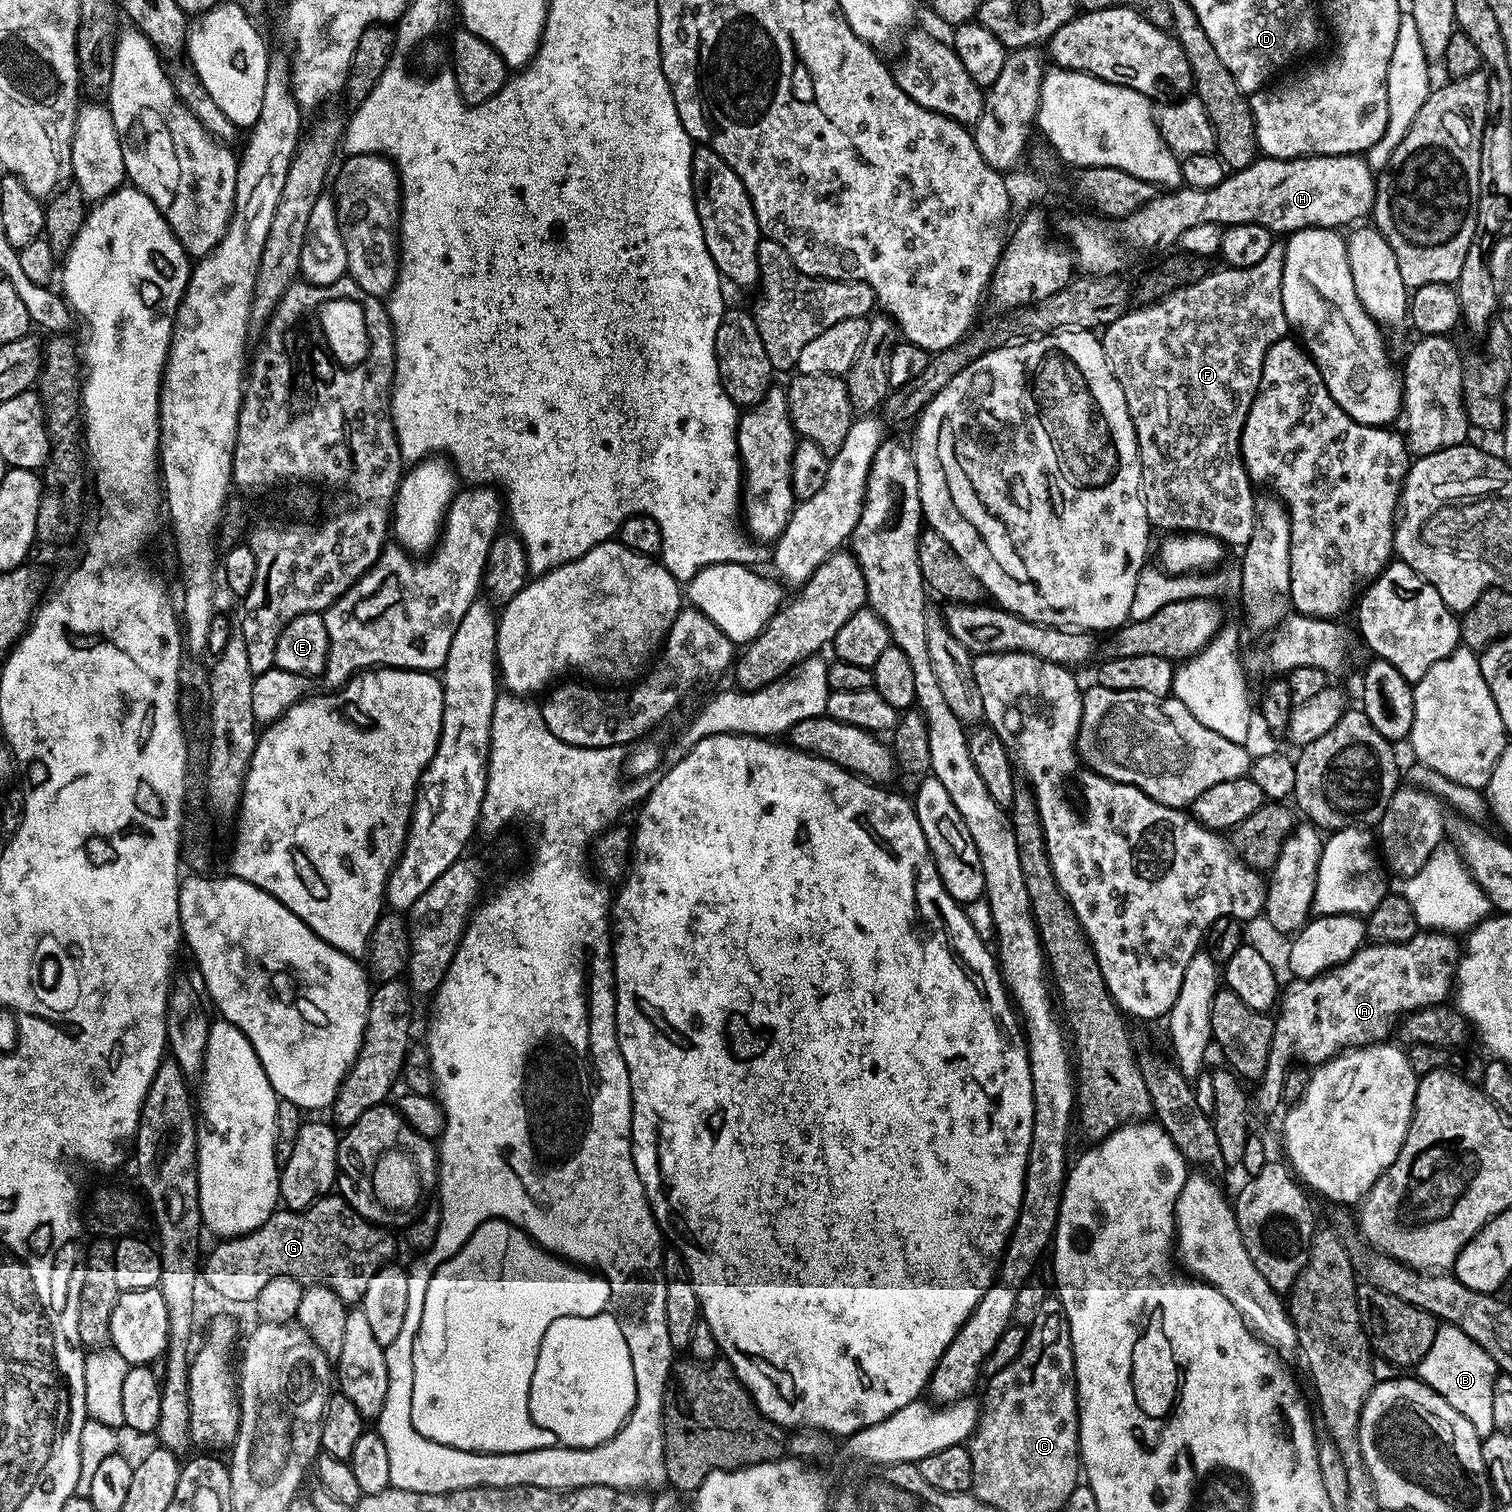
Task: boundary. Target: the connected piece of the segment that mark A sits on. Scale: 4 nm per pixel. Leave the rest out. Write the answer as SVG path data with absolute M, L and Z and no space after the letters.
M1420 930L1414 938L1401 944L1378 944L1368 942L1360 947L1348 961L1342 962L1320 976L1293 979L1288 989L1283 989L1274 1016L1276 1029L1272 1035L1272 1049L1264 1076L1258 1082L1260 1088L1254 1094L1254 1108L1260 1112L1272 1112L1282 1104L1284 1077L1293 1067L1292 1060L1300 1059L1304 1066L1319 1066L1339 1056L1350 1048L1365 1044L1379 1044L1393 1035L1398 1021L1419 1008L1434 1008L1449 999L1454 988L1454 973L1458 959L1458 944L1447 932Z

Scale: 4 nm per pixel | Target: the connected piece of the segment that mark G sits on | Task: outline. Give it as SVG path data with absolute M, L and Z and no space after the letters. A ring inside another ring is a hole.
M329 1194L321 1196L316 1203L310 1205L309 1208L303 1210L277 1210L273 1212L271 1218L262 1226L258 1226L258 1230L247 1232L245 1236L233 1236L231 1238L224 1238L219 1241L220 1245L213 1250L212 1253L207 1253L206 1259L202 1264L202 1280L209 1284L218 1295L224 1300L229 1300L232 1304L248 1304L251 1305L258 1298L258 1290L262 1290L262 1286L266 1286L266 1282L270 1282L270 1278L275 1276L294 1276L301 1282L319 1282L325 1284L330 1290L334 1290L334 1294L338 1294L338 1298L342 1298L344 1303L349 1306L356 1306L364 1299L364 1291L370 1282L370 1278L377 1272L378 1269L383 1268L385 1264L393 1259L392 1256L396 1252L396 1244L392 1241L392 1236L381 1225L372 1223L371 1220L359 1216L353 1208L351 1208L339 1194Z

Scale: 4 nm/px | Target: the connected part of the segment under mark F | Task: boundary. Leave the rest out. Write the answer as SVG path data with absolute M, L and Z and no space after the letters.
M1273 246L1270 254L1266 254L1266 258L1262 258L1262 262L1242 269L1244 304L1228 304L1227 274L1229 275L1229 273L1227 271L1224 271L1225 273L1209 271L1207 274L1177 287L1168 295L1159 297L1155 302L1145 303L1143 305L1145 308L1140 308L1137 312L1135 310L1125 312L1113 324L1109 324L1103 329L1104 353L1108 364L1112 367L1112 373L1122 386L1122 394L1126 394L1126 406L1130 408L1130 418L1134 422L1136 441L1140 451L1140 492L1144 496L1148 522L1153 529L1168 528L1164 530L1172 534L1201 532L1204 536L1212 536L1228 546L1231 544L1243 546L1250 542L1250 534L1254 530L1254 522L1256 521L1256 496L1254 495L1254 485L1244 470L1244 459L1240 457L1240 435L1244 429L1246 414L1254 402L1256 392L1260 389L1260 375L1268 348L1274 342L1285 339L1290 332L1288 319L1282 310L1283 269L1284 249L1280 246Z

